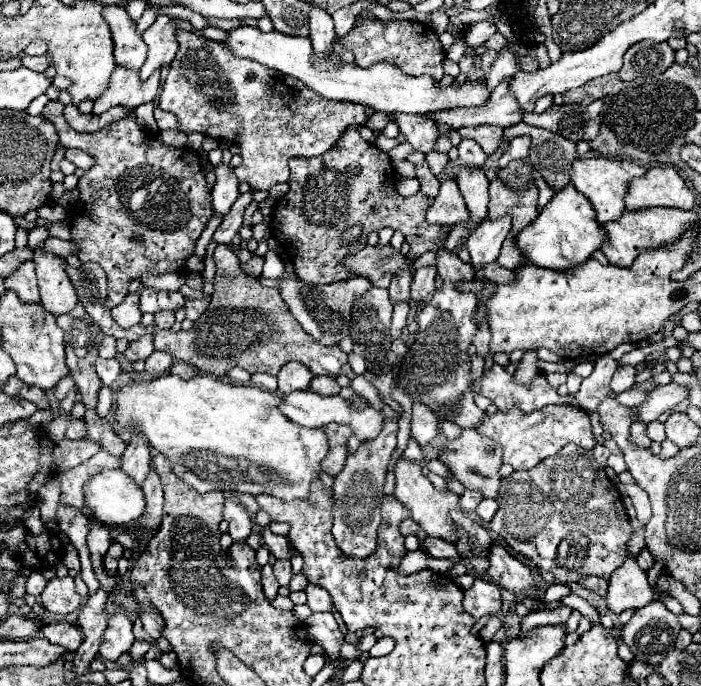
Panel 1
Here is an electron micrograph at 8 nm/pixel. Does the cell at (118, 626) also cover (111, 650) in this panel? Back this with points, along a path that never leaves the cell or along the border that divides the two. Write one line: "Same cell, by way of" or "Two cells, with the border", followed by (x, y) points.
Same cell, by way of (125, 635)

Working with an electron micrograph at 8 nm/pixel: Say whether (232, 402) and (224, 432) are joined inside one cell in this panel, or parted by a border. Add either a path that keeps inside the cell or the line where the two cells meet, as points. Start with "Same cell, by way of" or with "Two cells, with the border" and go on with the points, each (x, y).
Same cell, by way of (232, 417)

